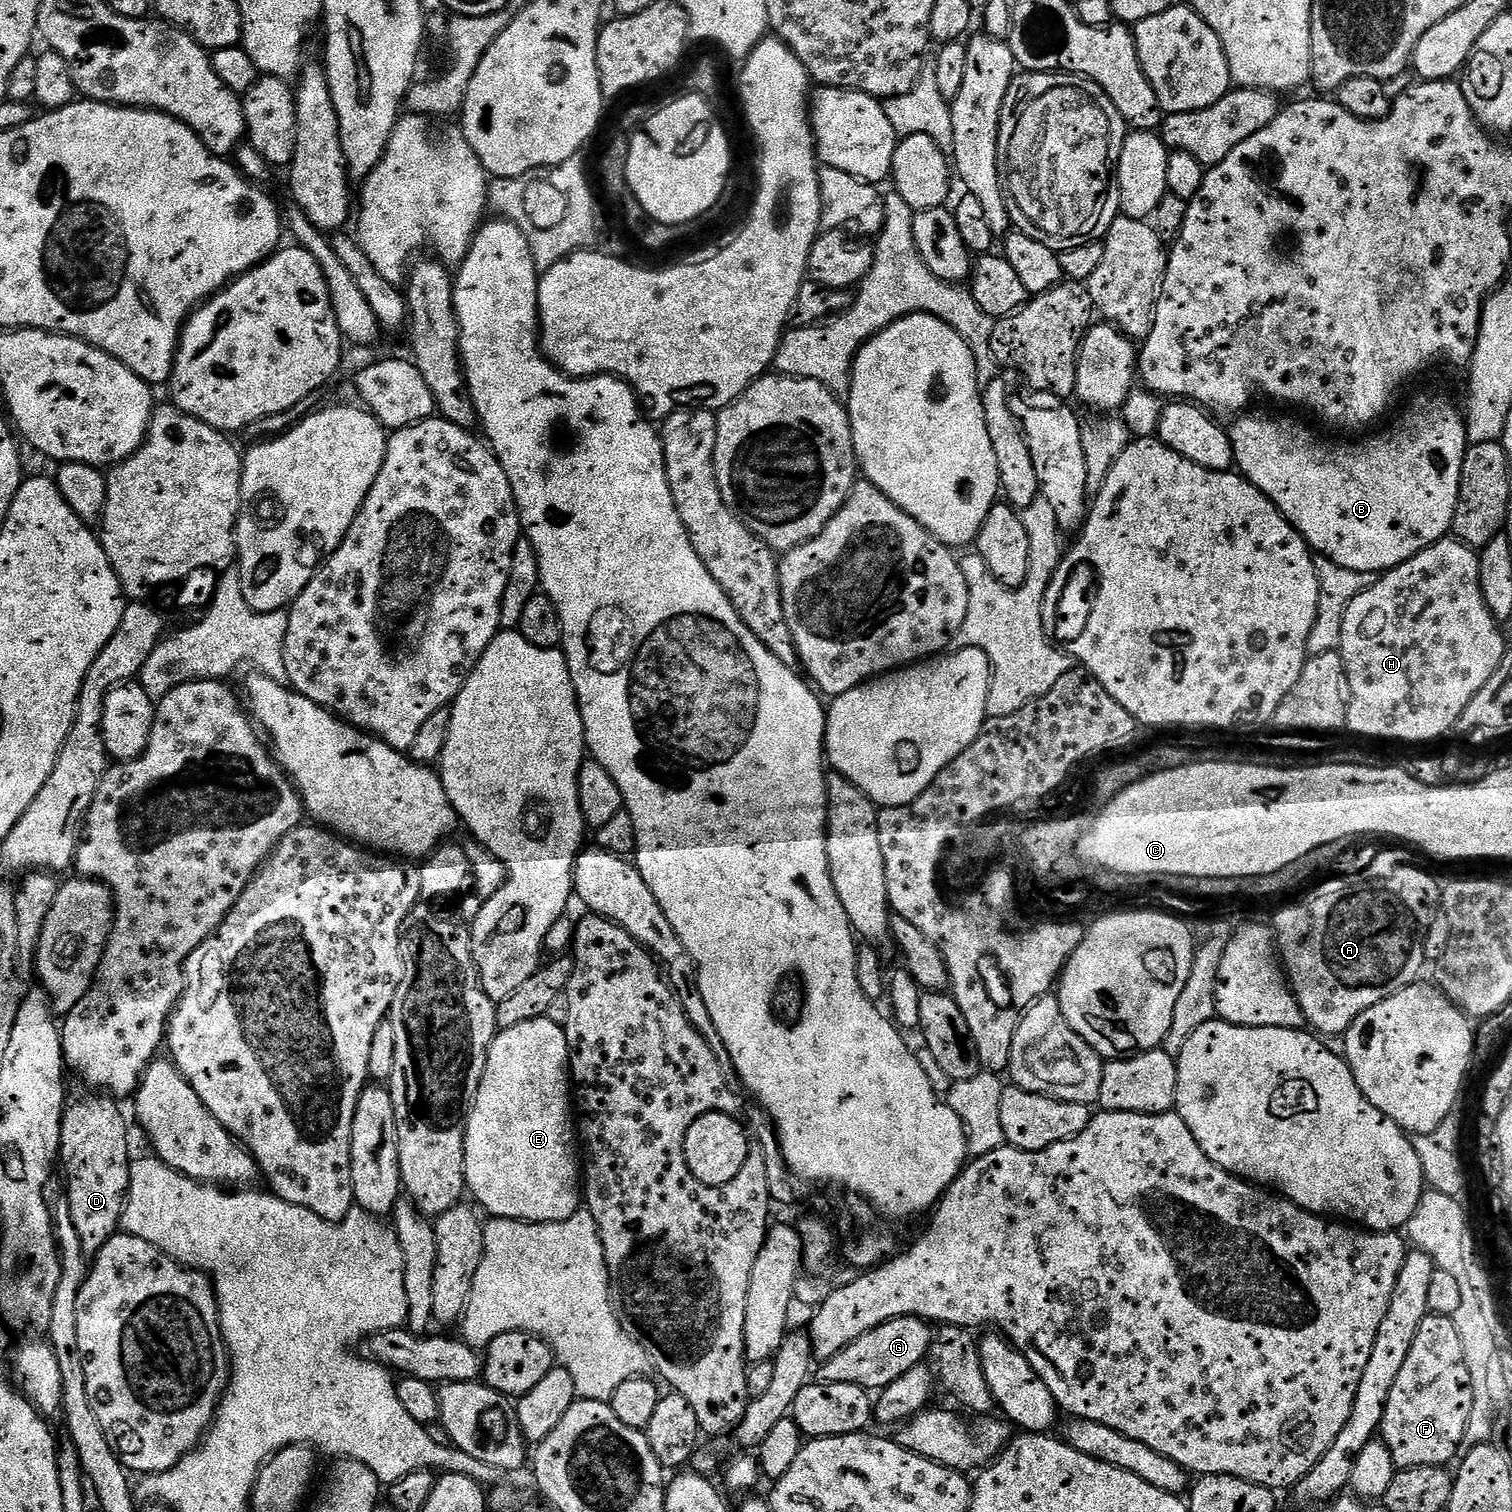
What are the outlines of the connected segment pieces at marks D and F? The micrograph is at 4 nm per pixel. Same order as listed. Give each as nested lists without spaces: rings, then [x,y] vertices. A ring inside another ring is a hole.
[[[107,1094],[88,1095],[92,1096],[84,1096],[73,1104],[71,1101],[64,1109],[58,1164],[64,1167],[64,1184],[68,1187],[66,1199],[70,1206],[70,1218],[74,1218],[74,1230],[78,1230],[78,1239],[82,1241],[84,1253],[94,1258],[102,1246],[106,1246],[106,1242],[110,1242],[110,1238],[121,1231],[134,1156],[128,1153],[128,1124],[116,1105],[119,1103]]]
[[[1430,1314],[1422,1318],[1422,1326],[1418,1326],[1414,1346],[1410,1346],[1410,1355],[1390,1390],[1390,1402],[1386,1402],[1386,1414],[1382,1414],[1378,1433],[1379,1439],[1383,1440],[1390,1450],[1390,1458],[1394,1458],[1397,1469],[1423,1464],[1451,1465],[1451,1460],[1457,1459],[1456,1444],[1458,1448],[1464,1443],[1466,1422],[1470,1422],[1470,1410],[1473,1406],[1474,1386],[1470,1378],[1468,1359],[1466,1354],[1462,1354],[1458,1326],[1454,1326],[1452,1317],[1442,1314]]]

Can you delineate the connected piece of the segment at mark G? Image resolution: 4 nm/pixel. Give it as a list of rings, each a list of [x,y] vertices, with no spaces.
[[[895,1316],[893,1320],[862,1334],[862,1338],[850,1342],[850,1346],[834,1354],[834,1358],[823,1361],[818,1368],[819,1383],[846,1382],[869,1390],[882,1390],[902,1378],[906,1370],[914,1370],[925,1363],[929,1359],[933,1339],[934,1328],[929,1321],[921,1320],[919,1316]]]

